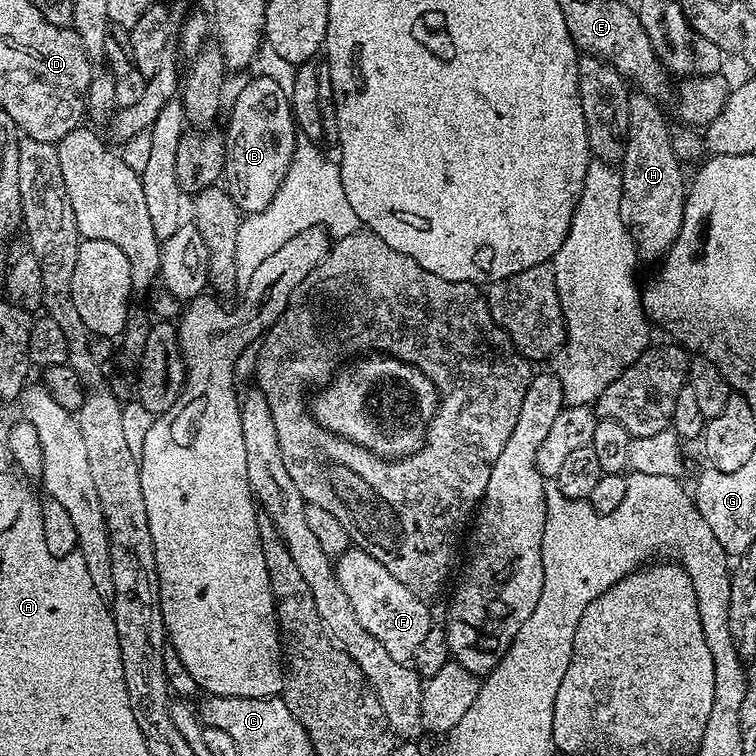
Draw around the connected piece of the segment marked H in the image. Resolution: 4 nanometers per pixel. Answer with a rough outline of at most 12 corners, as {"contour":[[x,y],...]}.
{"contour":[[628,93],[622,218],[641,261],[684,225],[686,176],[665,109]]}

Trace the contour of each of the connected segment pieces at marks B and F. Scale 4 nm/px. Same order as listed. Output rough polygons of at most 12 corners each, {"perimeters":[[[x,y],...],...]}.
{"perimeters":[[[262,75],[237,94],[223,179],[261,212],[290,170],[289,96]],[[349,547],[338,586],[358,622],[411,661],[434,620],[378,558]]]}

